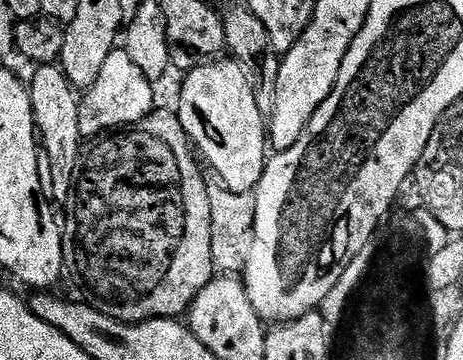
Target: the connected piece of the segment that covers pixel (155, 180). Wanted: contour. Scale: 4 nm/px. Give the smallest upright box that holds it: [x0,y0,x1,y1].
[62,107,217,323]

